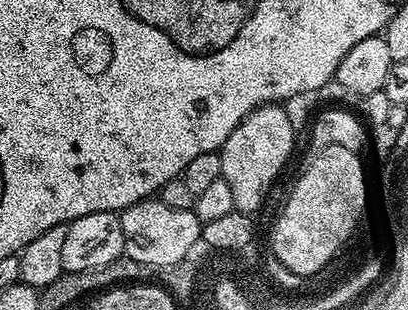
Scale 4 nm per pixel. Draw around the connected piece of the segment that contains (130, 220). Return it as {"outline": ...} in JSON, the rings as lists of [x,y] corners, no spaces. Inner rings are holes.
{"outline":[[[155,196],[122,211],[119,219],[126,257],[155,268],[176,267],[189,248],[201,238],[201,223],[194,210],[169,208],[169,204],[159,201]]]}

